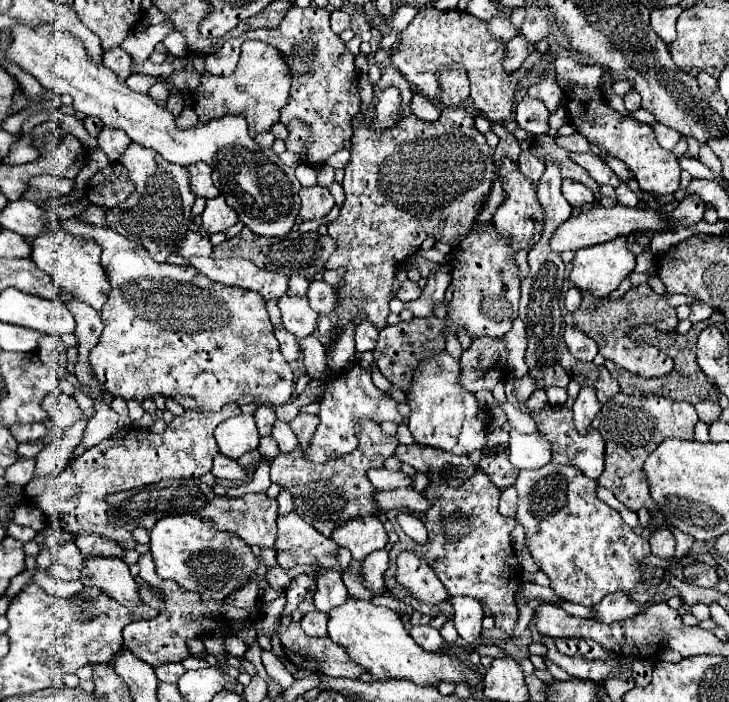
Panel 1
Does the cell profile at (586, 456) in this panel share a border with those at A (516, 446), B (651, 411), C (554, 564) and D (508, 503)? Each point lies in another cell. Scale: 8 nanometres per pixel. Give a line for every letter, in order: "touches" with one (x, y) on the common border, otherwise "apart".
A: touches (548, 442)
B: touches (604, 453)
C: touches (576, 468)
D: apart

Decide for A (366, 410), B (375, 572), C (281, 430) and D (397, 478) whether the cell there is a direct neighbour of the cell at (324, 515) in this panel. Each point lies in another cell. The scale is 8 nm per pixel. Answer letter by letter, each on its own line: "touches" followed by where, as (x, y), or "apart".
A: touches (336, 455)
B: apart
C: touches (296, 438)
D: touches (368, 477)

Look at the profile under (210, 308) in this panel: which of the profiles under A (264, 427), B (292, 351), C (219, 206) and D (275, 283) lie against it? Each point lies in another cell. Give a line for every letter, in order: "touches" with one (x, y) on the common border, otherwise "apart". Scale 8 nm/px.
A: touches (266, 404)
B: touches (279, 348)
C: apart
D: touches (227, 284)

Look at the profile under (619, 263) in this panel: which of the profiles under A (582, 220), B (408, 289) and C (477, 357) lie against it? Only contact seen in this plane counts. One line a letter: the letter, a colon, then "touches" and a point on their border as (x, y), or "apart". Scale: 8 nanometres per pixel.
A: touches (600, 243)
B: apart
C: apart

